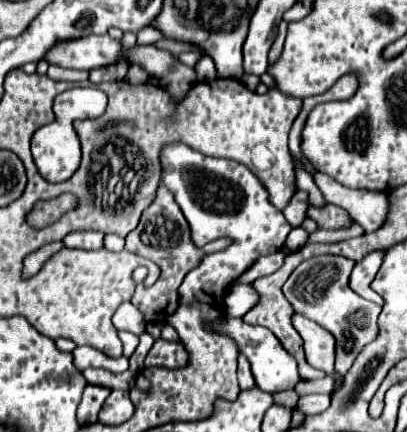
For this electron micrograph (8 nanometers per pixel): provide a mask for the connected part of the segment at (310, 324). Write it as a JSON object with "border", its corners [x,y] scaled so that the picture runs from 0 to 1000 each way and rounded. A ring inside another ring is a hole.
{"border":[[[740,725],[720,729],[720,752],[735,762],[735,775],[749,789],[754,840],[813,868],[823,836],[823,780],[799,757],[784,757],[784,748],[754,738]]]}

